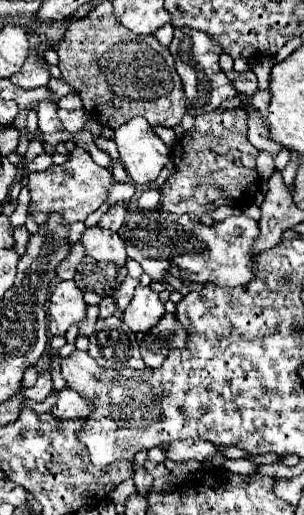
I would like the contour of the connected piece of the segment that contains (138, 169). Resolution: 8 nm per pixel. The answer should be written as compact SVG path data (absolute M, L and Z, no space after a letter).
M133 117L123 127L115 129L113 139L133 183L153 183L161 169L171 161L171 149L155 135L147 119Z

